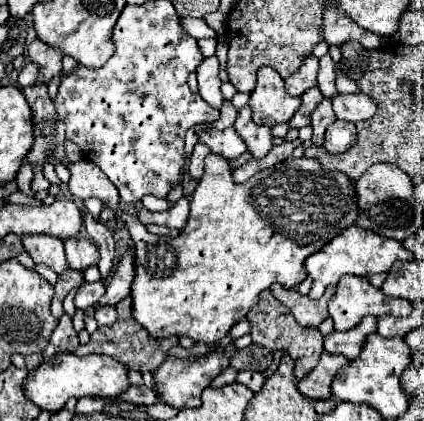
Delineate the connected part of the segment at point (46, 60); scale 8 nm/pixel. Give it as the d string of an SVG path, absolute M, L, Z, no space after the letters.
M35 39L27 47L27 55L29 55L29 61L33 65L37 65L37 71L39 71L35 83L49 85L49 81L53 77L61 75L61 59L63 59L63 55L59 51L55 51L55 49L47 49L47 45L43 45L39 39Z

